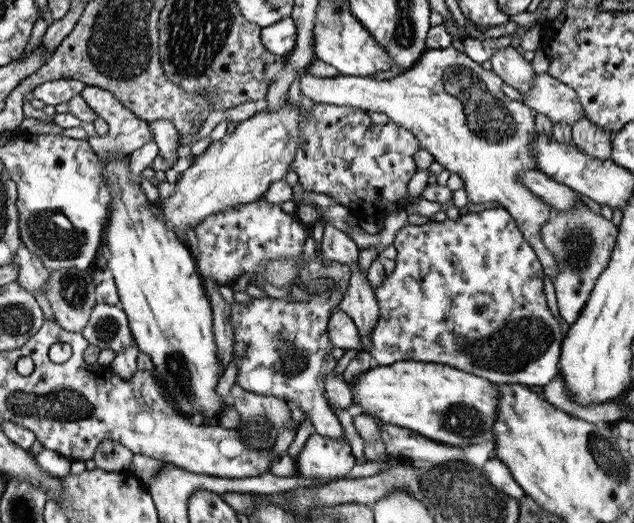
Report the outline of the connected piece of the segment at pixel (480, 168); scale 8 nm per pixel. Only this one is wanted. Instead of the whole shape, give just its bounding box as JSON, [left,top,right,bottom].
[300,45,559,283]

